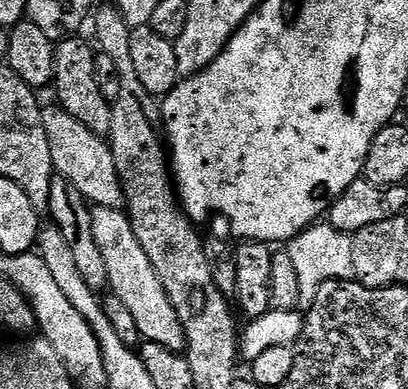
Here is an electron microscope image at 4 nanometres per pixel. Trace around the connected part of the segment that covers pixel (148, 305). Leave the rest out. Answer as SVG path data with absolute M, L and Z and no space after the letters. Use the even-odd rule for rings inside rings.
M93 207L92 226L94 242L98 242L98 250L102 250L102 259L106 262L108 288L111 295L122 298L123 304L129 308L140 331L141 341L183 353L186 348L186 334L182 330L178 310L174 310L162 286L162 278L158 278L154 266L150 266L150 258L146 258L146 250L142 250L138 234L134 234L134 226L128 219L127 211Z

